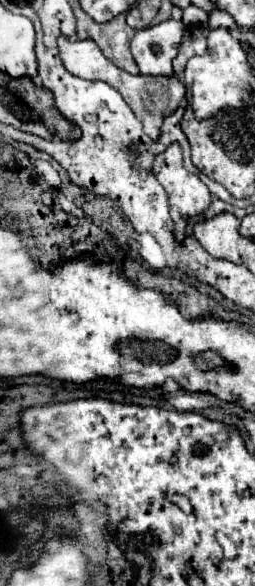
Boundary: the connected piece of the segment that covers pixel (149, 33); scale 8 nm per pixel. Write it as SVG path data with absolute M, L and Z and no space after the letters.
M165 20L139 30L131 40L131 54L141 74L173 76L173 58L183 38L183 22Z

